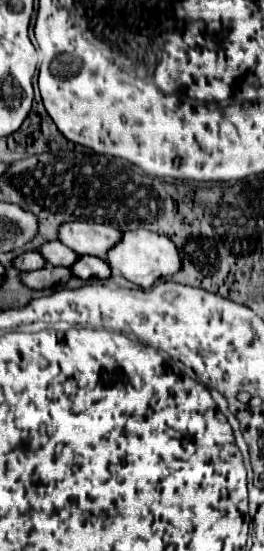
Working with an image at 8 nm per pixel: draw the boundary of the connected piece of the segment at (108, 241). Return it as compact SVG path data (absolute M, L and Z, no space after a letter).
M68 222L64 224L64 228L60 228L60 242L64 242L68 248L76 250L80 256L88 254L88 256L98 256L98 258L106 258L108 250L114 248L118 242L122 240L122 232L108 226L108 224L94 224L94 222Z

